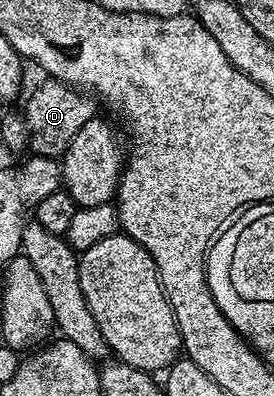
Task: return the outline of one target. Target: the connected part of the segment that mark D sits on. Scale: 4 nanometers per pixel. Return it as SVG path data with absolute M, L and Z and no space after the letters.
M43 80L39 87L27 98L27 107L21 110L21 117L27 123L27 146L32 155L40 154L46 158L62 159L69 140L81 132L91 118L96 117L97 102L92 95L80 92L73 86L66 86L58 80Z

